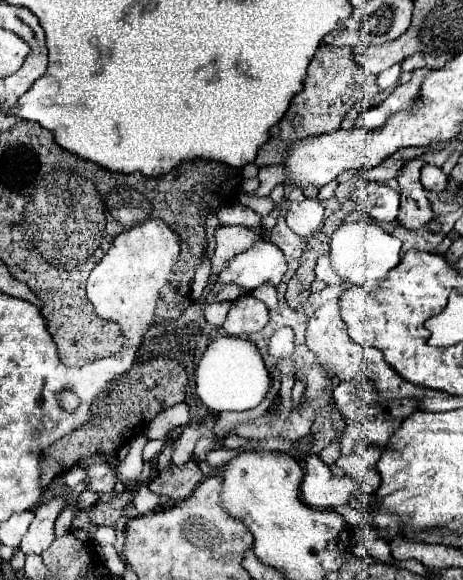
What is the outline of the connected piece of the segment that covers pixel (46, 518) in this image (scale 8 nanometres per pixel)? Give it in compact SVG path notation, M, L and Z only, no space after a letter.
M54 498L36 508L34 522L30 524L28 534L20 542L20 550L24 554L26 552L42 554L54 542L54 538L56 538L54 536L54 520L58 518L58 514L62 512L64 506L66 506L66 502L62 498Z

